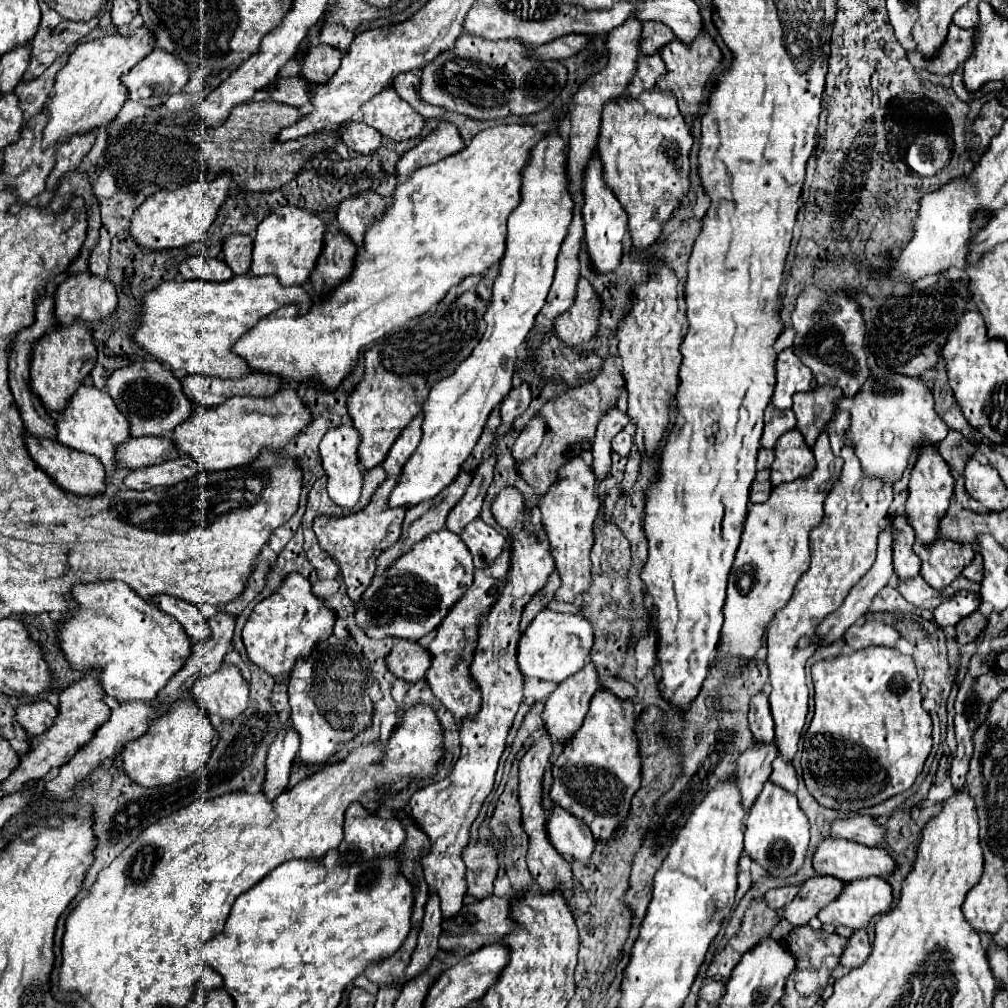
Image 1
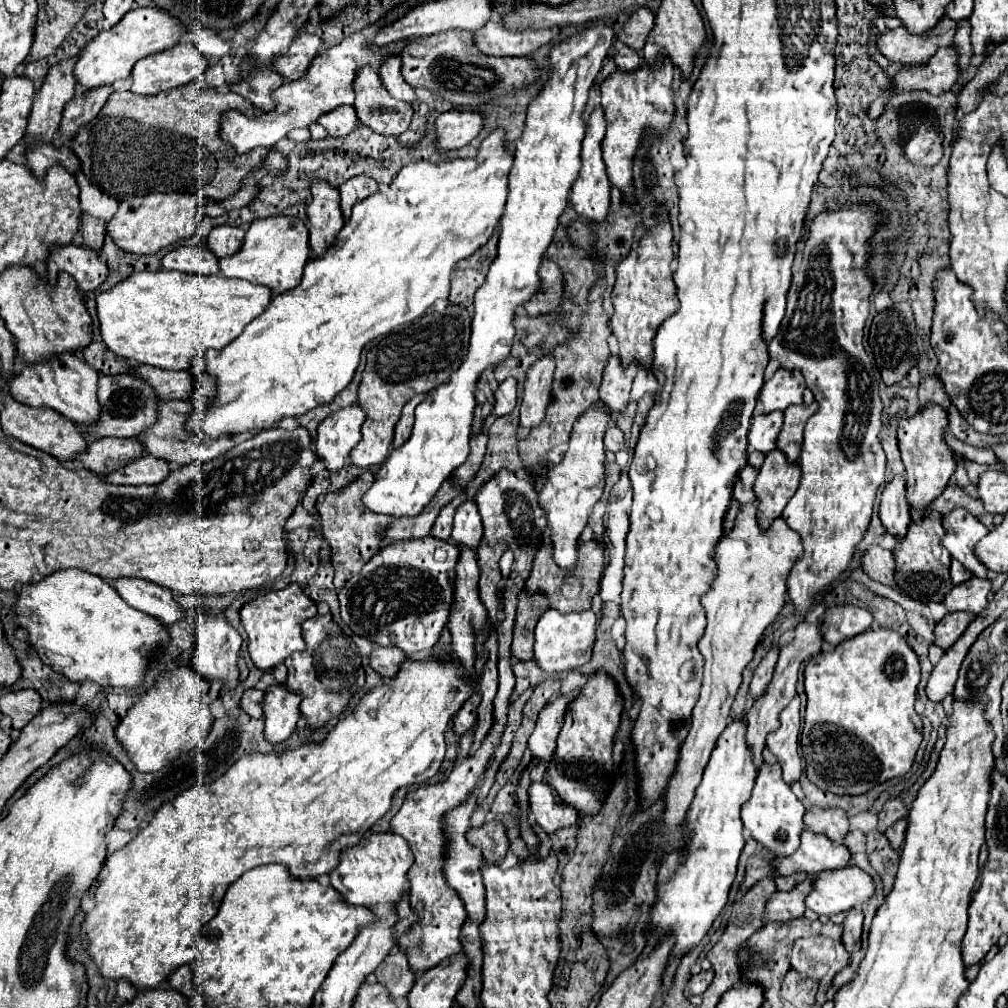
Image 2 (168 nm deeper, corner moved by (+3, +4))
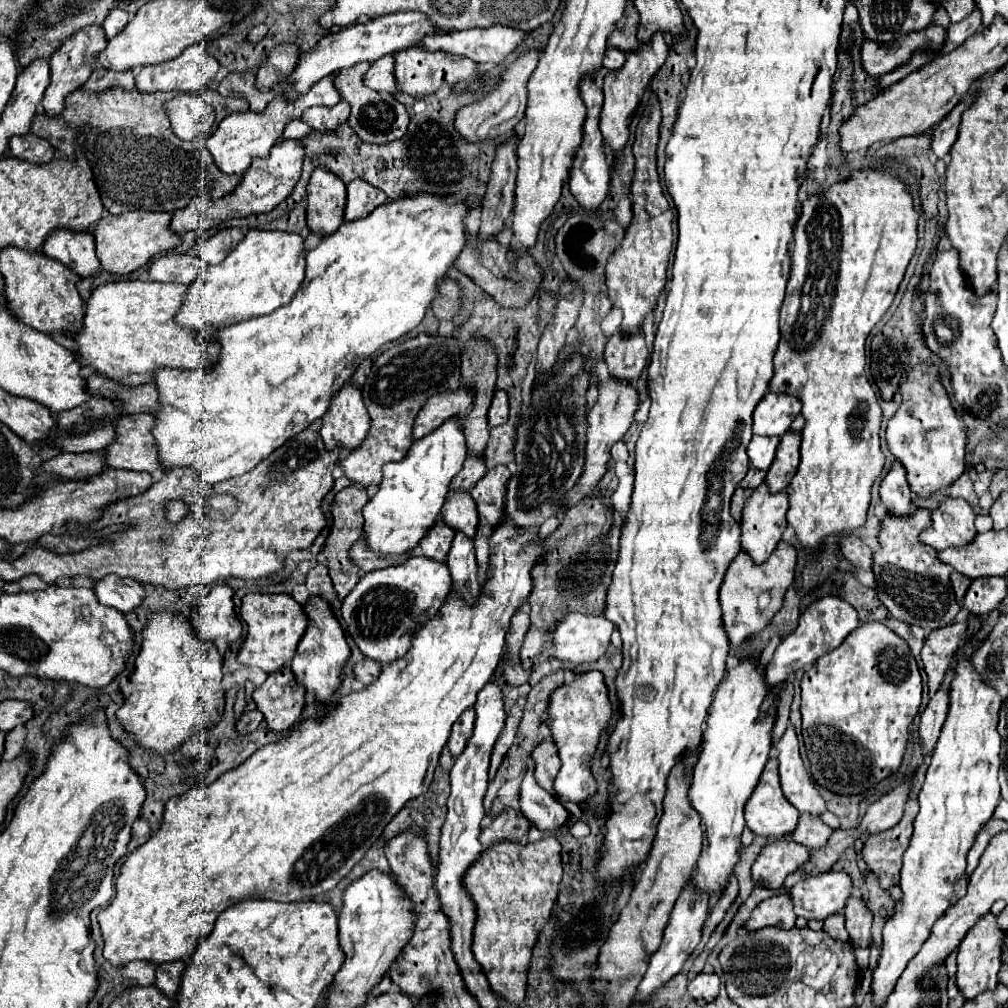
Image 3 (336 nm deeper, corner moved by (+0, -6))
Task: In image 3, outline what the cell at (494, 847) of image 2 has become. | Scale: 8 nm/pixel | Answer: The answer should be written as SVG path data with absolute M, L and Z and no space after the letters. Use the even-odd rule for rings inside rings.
M505 809L499 813L489 827L485 827L479 835L479 843L483 847L493 847L503 841L513 841L513 843L523 843L527 833L529 833L531 823L519 815L515 809Z

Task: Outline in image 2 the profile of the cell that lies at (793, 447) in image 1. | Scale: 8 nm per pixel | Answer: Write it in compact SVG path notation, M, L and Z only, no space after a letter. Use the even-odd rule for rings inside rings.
M774 449L774 453L768 453L764 459L764 465L758 471L754 493L758 503L756 519L760 529L768 529L774 519L778 519L794 495L794 489L800 481L800 469L798 465L786 463L784 455Z

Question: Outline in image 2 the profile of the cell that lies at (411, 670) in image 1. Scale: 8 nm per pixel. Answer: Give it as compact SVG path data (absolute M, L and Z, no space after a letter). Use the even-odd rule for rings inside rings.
M374 645L368 663L378 675L394 677L394 673L398 673L398 665L404 661L404 657L406 655L400 649L386 649L386 647Z

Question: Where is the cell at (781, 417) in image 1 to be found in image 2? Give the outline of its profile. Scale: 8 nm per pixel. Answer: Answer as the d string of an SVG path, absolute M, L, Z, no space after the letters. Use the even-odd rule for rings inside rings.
M756 413L752 417L752 425L750 425L750 433L748 433L748 441L750 445L760 451L760 453L770 453L776 445L776 437L780 433L782 427L782 413Z

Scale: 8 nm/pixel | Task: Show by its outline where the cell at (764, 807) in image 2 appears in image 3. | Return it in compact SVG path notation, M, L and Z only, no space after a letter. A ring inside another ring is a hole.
M769 759L765 771L755 787L751 799L745 805L747 827L759 837L789 837L799 821L799 811L785 799L779 775L777 775L777 759Z

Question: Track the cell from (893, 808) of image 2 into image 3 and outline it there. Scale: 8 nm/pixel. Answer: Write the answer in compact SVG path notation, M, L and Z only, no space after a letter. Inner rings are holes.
M907 801L901 823L883 833L869 835L865 841L863 859L879 875L879 881L885 889L899 881L901 857L909 845L913 833L913 819L917 813L919 813L917 801Z

